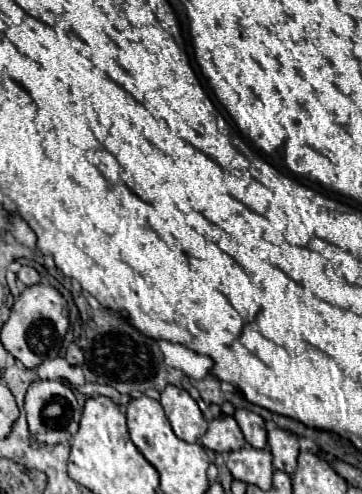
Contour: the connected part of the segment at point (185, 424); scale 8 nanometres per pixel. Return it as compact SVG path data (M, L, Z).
M167 386L161 392L161 406L177 438L185 442L197 442L207 432L207 420L187 390Z

